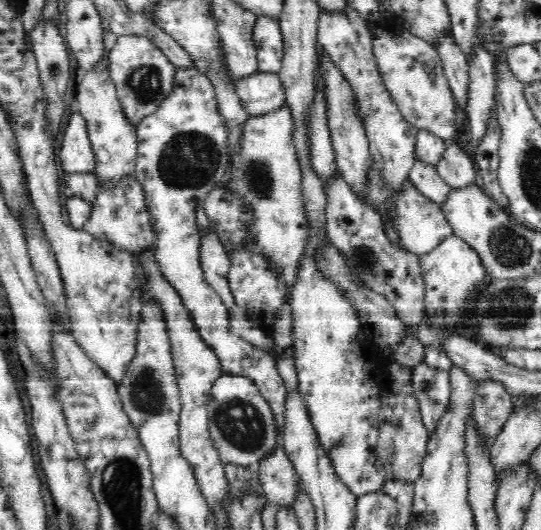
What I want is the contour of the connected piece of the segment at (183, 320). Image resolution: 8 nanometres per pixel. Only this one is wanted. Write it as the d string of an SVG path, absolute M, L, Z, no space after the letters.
M153 252L139 253L135 257L142 261L147 287L149 287L149 295L151 297L155 296L161 302L161 306L165 310L167 326L169 326L170 330L170 341L174 350L174 366L175 370L177 370L177 381L180 389L179 453L193 468L200 489L200 496L205 500L207 507L213 514L223 512L223 509L226 509L231 503L231 486L230 481L227 479L226 464L221 460L221 456L210 438L206 410L206 403L215 380L223 377L225 373L222 361L211 349L211 346L201 338L182 304L180 295L164 278L157 262L153 260Z

